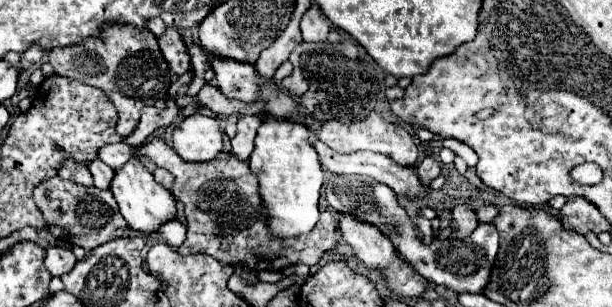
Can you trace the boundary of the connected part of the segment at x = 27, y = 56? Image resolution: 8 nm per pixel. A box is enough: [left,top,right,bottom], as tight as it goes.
[23,45,43,70]

